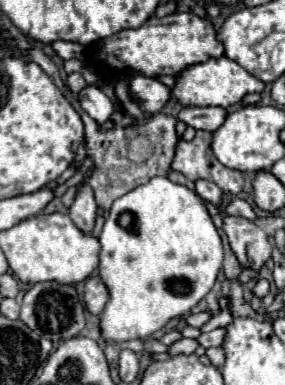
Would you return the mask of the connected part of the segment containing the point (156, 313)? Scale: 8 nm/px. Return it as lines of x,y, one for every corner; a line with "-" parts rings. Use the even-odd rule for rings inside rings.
166,176
148,180
112,204
100,234
100,244
98,272
110,292
110,300
100,314
100,332
108,344
116,346
134,338
148,338
162,330
172,318
190,312
212,290
224,260
222,238
212,222
206,202
194,190
170,182

